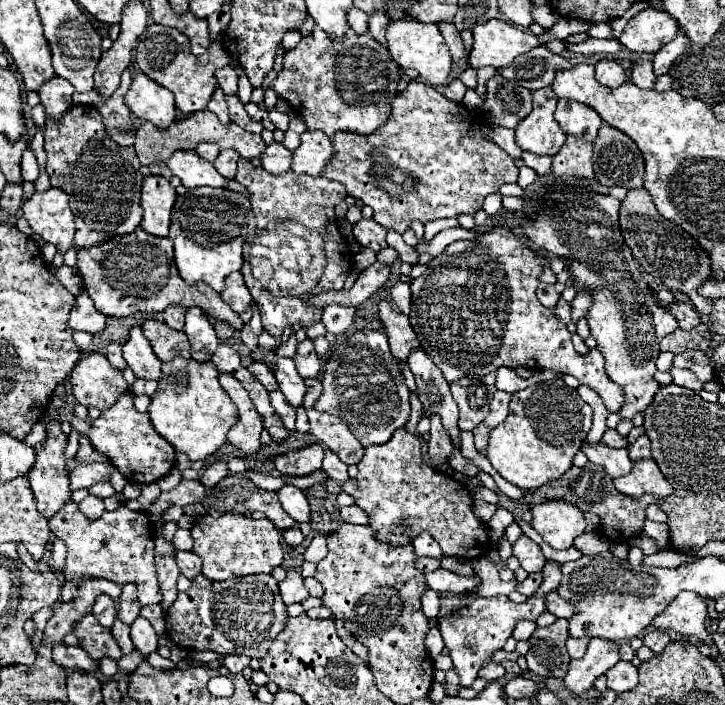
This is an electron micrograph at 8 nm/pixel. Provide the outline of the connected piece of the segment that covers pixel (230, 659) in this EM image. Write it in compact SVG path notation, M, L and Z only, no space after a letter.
M233 654L233 656L225 656L223 664L229 668L229 672L237 674L237 672L241 672L245 666L249 666L249 658L247 658L247 656L237 656L237 654Z

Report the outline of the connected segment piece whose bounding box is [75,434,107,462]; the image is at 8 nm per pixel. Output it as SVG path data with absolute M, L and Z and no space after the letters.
M79 436L79 450L77 450L77 456L75 458L79 458L79 462L95 462L95 460L107 460L105 456L101 456L99 452L95 452L93 450L93 446L89 446L89 440L87 440L87 436Z

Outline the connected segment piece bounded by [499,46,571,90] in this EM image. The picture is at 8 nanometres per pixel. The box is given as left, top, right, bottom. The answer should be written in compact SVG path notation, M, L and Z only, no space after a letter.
M537 46L527 54L515 58L509 68L499 70L507 80L515 80L527 90L539 90L553 84L555 72L569 68L569 60L549 52L545 46Z

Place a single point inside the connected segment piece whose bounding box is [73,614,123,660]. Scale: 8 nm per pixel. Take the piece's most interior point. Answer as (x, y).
(96, 640)

